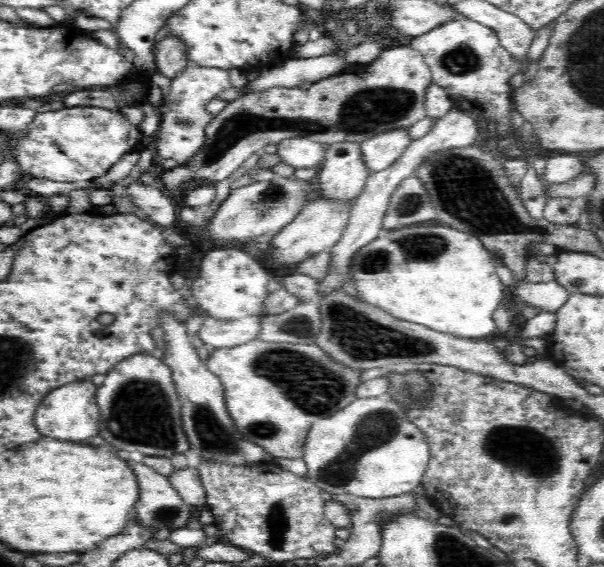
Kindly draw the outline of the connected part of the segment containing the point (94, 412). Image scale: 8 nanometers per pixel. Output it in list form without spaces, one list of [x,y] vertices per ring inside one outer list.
[[[90,379],[75,382],[53,390],[37,408],[34,424],[42,436],[53,436],[59,440],[85,442],[99,434],[100,409],[96,405],[98,387]]]

